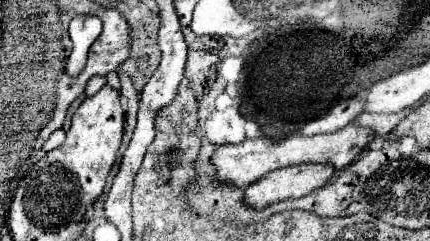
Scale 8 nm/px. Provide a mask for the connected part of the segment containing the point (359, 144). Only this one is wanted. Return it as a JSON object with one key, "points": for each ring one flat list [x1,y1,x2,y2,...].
{"points":[[349,122,345,128,341,128,333,134,319,134,319,136,293,134,281,142,267,140,267,138,257,138,257,140,247,138,235,146,233,144,217,146,215,154,213,154,213,164,217,166,219,178,231,186,249,186,271,170,293,166,293,164,303,164,303,162,313,162,313,164,329,162,329,164,335,164,337,170,341,170,365,150,367,142,373,136,375,136,373,128,365,128,365,126,359,126,357,122]]}

